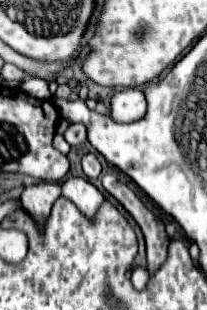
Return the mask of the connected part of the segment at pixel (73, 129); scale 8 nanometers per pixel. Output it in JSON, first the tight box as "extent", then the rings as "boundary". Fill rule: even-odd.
{"extent":[64,123,86,145],"boundary":[[[72,123],[66,133],[64,133],[64,139],[70,143],[70,145],[82,145],[86,141],[86,127],[82,123]]]}

